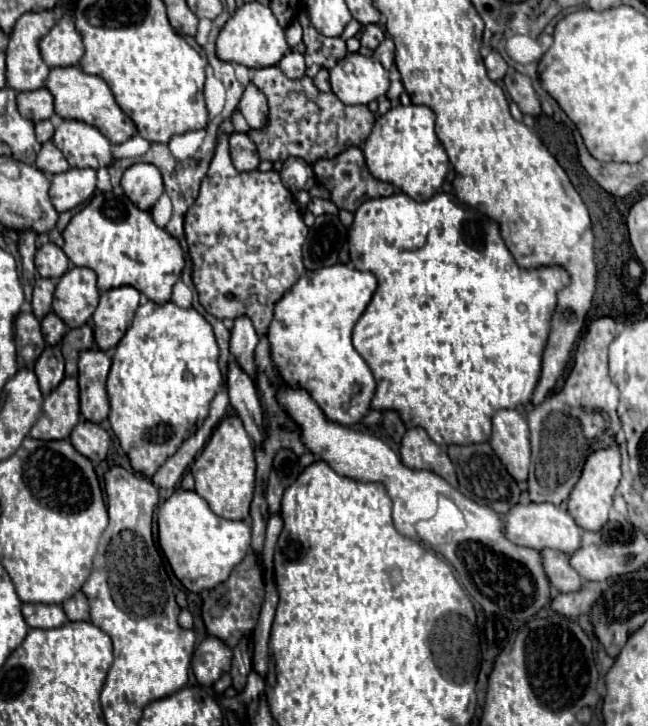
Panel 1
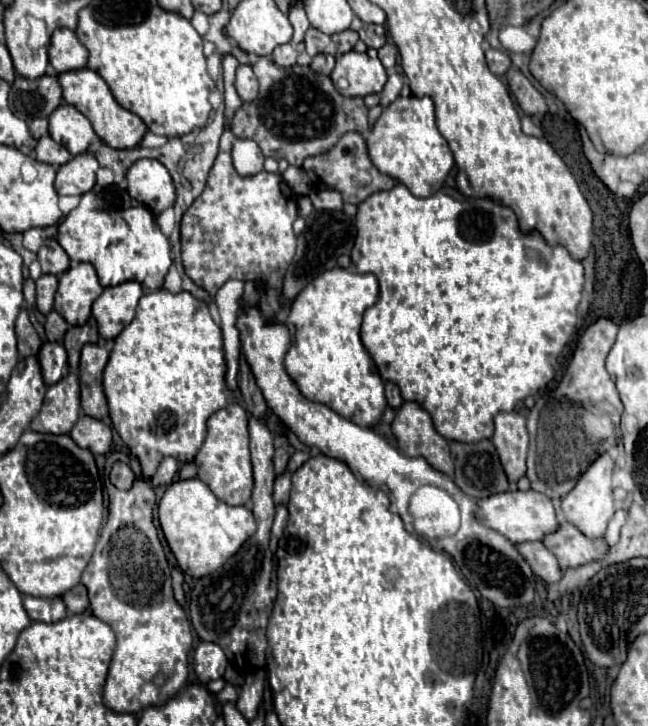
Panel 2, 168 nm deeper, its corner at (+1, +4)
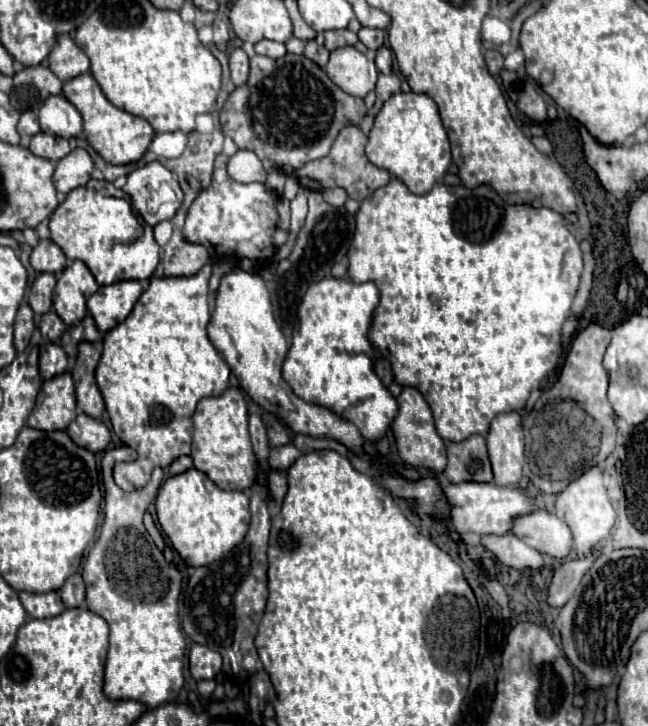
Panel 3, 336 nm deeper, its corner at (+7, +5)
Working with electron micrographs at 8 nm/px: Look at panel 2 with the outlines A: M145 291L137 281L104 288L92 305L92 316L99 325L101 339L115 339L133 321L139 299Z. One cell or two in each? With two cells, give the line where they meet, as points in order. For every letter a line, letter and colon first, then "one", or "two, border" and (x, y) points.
A: one

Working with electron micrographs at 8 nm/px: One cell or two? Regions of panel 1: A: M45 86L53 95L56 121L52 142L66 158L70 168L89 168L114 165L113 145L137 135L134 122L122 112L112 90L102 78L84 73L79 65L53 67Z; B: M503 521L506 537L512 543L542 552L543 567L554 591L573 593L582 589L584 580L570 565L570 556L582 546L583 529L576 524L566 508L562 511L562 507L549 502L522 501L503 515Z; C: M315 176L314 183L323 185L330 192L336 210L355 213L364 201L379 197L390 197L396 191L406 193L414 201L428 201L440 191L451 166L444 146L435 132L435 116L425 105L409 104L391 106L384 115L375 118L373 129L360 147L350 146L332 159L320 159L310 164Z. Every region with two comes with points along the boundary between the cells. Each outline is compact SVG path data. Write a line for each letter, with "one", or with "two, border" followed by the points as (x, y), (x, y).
A: two, border (58, 119), (68, 118), (87, 122), (95, 126), (113, 144)
B: two, border (540, 551), (544, 548), (553, 548), (570, 555)
C: two, border (360, 147), (367, 170), (375, 178), (388, 182), (396, 190)

